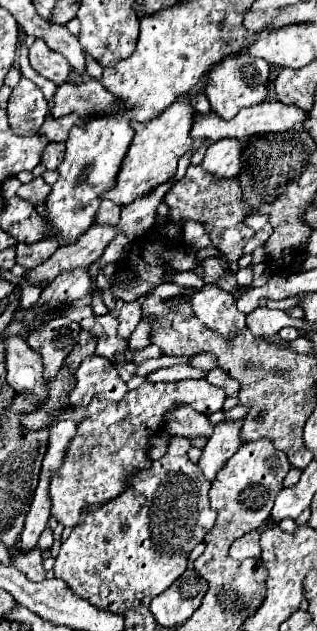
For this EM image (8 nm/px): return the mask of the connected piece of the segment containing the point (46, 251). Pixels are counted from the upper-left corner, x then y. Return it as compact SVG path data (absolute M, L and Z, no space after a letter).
M36 241L32 245L16 243L16 263L26 269L32 269L46 261L48 257L52 257L56 249L58 245L54 245L54 241Z

